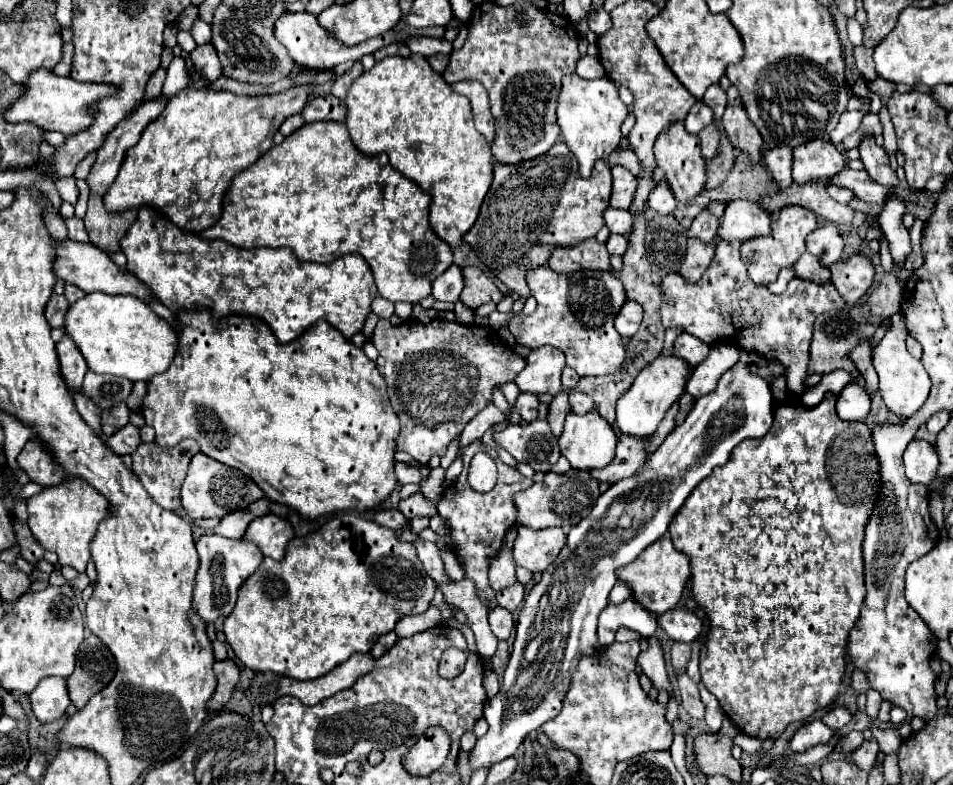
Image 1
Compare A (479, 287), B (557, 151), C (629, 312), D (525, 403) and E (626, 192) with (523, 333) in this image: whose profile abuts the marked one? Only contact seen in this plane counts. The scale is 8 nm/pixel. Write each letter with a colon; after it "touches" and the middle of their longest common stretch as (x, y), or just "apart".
A: apart
B: touches (525, 277)
C: touches (614, 319)
D: apart
E: apart

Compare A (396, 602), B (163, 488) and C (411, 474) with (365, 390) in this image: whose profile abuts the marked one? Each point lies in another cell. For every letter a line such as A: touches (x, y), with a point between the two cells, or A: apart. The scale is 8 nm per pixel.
A: touches (347, 511)
B: touches (178, 443)
C: touches (394, 473)

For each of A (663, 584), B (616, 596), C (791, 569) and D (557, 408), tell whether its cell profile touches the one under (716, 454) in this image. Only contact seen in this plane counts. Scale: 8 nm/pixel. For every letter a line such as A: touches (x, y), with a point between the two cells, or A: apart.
A: touches (637, 556)
B: touches (610, 591)
C: touches (721, 465)
D: apart

